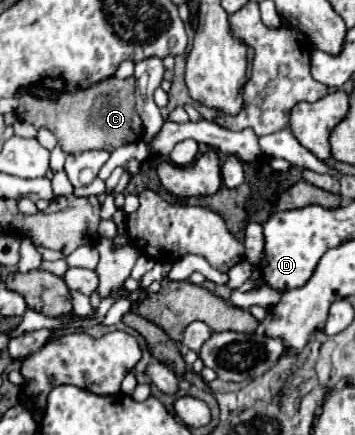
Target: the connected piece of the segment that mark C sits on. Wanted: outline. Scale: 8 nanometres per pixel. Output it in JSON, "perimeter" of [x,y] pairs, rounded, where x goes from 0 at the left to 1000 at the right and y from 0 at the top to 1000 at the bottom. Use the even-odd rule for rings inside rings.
{"perimeter":[[[304,177],[254,200],[225,200],[214,209],[175,214],[169,228],[101,228],[85,218],[62,218],[51,228],[45,264],[62,278],[90,283],[101,297],[141,297],[169,338],[197,356],[225,356],[254,343],[327,343],[338,333],[361,333],[400,315],[400,278],[383,260],[377,228],[383,186],[377,177],[327,182]]]}

